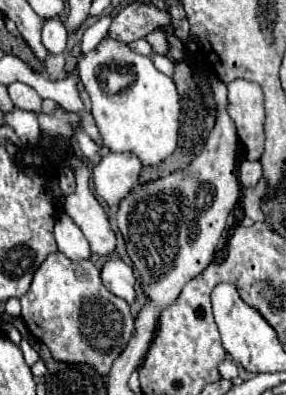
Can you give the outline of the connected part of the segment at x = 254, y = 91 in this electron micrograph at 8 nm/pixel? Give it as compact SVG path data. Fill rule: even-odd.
M234 80L228 84L228 112L236 122L238 136L248 160L260 160L264 148L264 94L256 82Z

